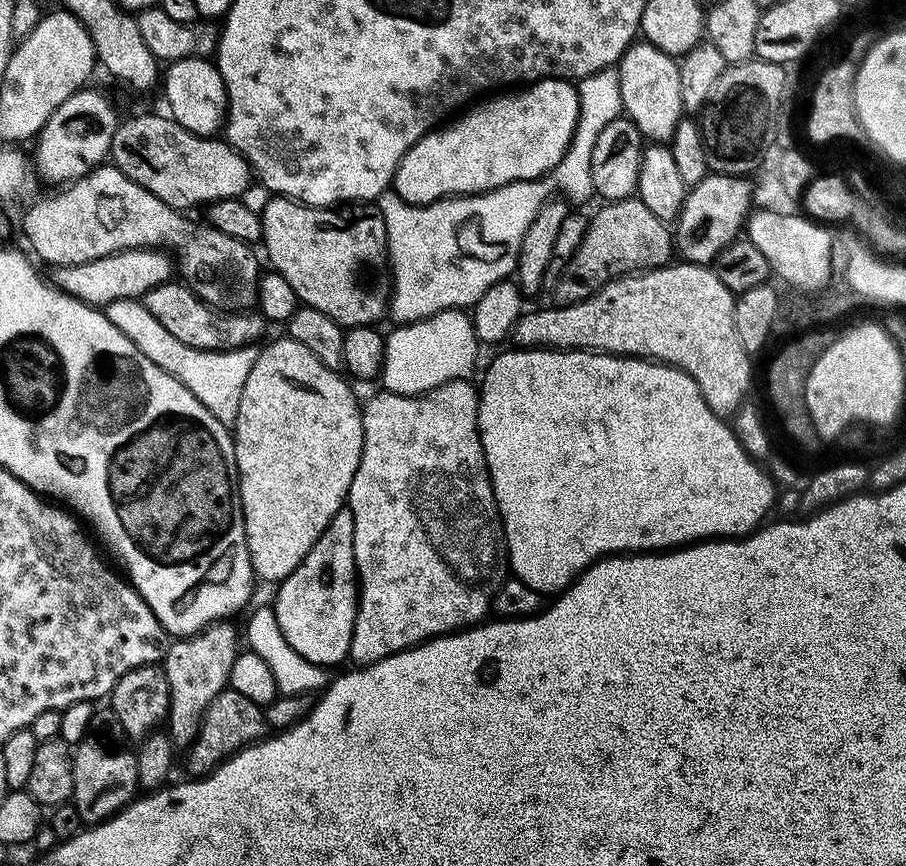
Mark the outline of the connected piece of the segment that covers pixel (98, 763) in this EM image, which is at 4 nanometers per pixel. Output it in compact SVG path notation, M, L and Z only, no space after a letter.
M81 743L72 758L74 790L71 803L75 804L85 825L91 826L109 820L121 808L132 803L138 792L138 770L135 755L131 751L111 752L100 744L88 743Z

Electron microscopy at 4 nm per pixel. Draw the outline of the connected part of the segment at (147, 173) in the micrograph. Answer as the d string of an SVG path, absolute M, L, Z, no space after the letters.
M132 116L116 125L110 153L111 163L126 178L138 182L154 198L162 198L166 206L189 210L195 204L207 206L216 200L235 200L254 184L251 166L220 138L196 136L172 119L164 116Z

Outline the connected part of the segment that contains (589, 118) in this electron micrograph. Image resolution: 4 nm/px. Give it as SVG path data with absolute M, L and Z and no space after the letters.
M615 67L604 68L600 72L590 74L586 79L579 81L578 91L580 94L580 117L576 123L576 133L572 135L570 146L566 150L566 154L556 163L551 173L539 180L519 180L518 182L510 182L506 186L498 186L489 192L480 192L476 196L447 196L444 200L436 200L433 204L407 204L407 202L399 196L395 190L389 190L382 193L378 198L378 207L382 218L386 222L386 238L388 239L388 262L390 265L390 275L392 277L392 294L390 297L390 316L396 319L397 325L412 324L415 320L425 320L439 312L450 312L453 310L468 310L473 304L478 302L478 298L482 298L482 294L486 294L486 290L490 290L490 286L494 286L499 280L509 279L515 273L516 259L518 258L518 250L522 246L522 234L526 234L526 230L530 230L530 222L534 222L534 214L538 214L540 207L553 199L555 188L561 188L563 195L569 201L593 199L594 189L592 187L592 171L590 170L590 158L594 158L594 142L598 142L598 134L607 124L614 122L623 113L622 94L620 93L620 74Z

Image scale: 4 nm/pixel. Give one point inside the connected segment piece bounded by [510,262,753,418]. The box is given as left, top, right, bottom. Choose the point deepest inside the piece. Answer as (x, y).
(681, 315)

